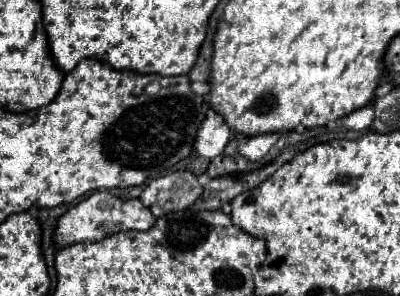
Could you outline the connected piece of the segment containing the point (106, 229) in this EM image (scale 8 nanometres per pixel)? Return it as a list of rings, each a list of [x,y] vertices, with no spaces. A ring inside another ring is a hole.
[[[98,191],[90,195],[88,199],[80,201],[76,207],[68,209],[56,223],[54,231],[54,245],[56,249],[62,249],[64,245],[74,245],[82,241],[102,241],[110,235],[122,233],[122,231],[148,231],[156,223],[156,217],[148,207],[140,203],[140,199],[128,199],[122,201],[106,191]]]

